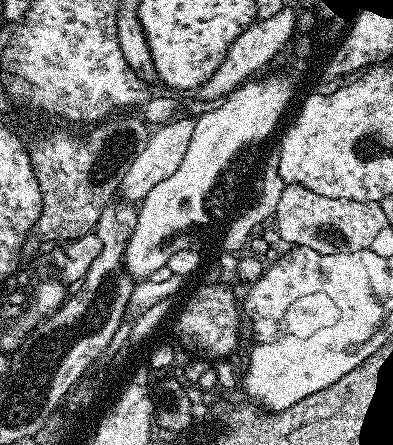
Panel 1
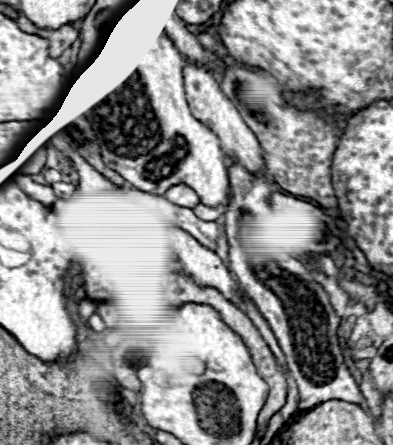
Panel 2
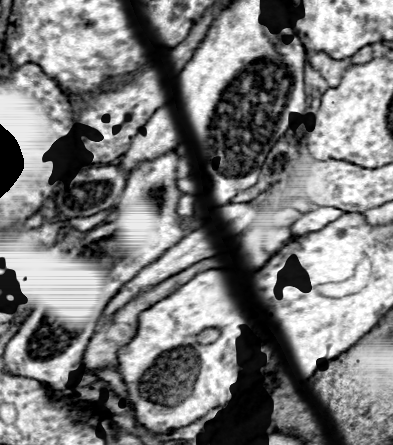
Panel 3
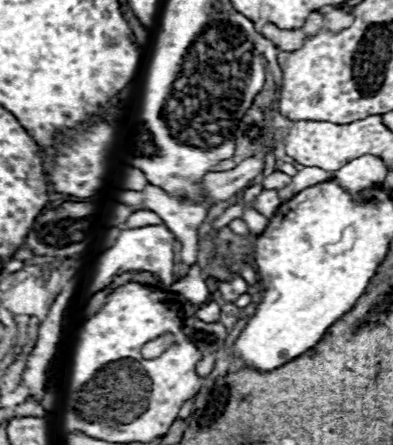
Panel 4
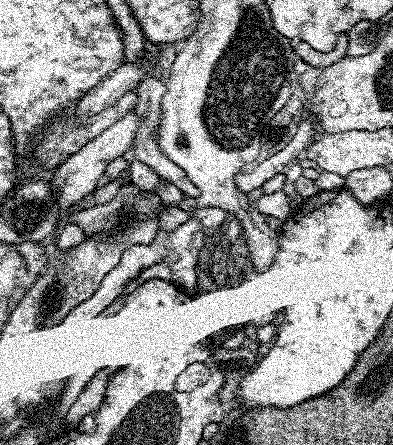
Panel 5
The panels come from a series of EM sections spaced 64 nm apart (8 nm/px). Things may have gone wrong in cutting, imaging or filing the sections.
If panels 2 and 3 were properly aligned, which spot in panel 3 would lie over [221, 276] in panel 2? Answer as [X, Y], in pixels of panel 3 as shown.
[182, 249]

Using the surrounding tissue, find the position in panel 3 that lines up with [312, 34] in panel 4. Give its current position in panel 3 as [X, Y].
[356, 71]

